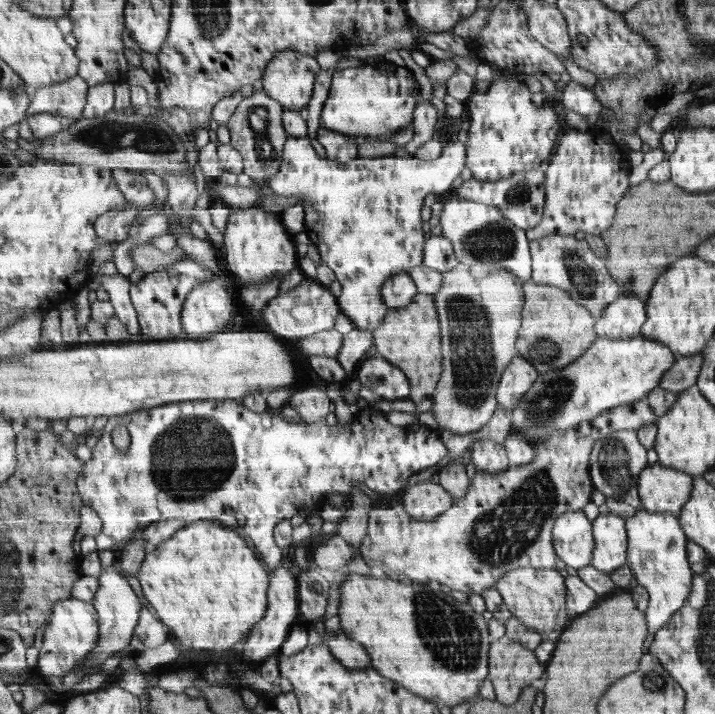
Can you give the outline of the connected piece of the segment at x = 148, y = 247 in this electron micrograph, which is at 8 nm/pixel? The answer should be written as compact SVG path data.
M151 243L135 245L133 247L133 262L135 268L138 268L145 274L151 272L163 273L167 268L171 268L175 262L187 259L187 251L177 245L171 253L165 253L155 248Z

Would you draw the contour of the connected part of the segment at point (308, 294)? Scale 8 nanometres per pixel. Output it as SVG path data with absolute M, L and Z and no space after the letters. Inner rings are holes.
M305 278L295 288L278 294L265 309L263 322L269 328L269 332L286 340L300 340L317 332L331 330L335 326L337 316L342 314L339 300L331 294L331 290L309 278Z

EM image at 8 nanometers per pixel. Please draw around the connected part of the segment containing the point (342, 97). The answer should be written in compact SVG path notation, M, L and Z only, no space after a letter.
M386 62L380 66L361 66L335 71L332 76L330 93L325 100L320 116L325 128L352 136L367 136L370 140L389 141L401 128L413 122L413 114L421 98L421 84L409 68Z

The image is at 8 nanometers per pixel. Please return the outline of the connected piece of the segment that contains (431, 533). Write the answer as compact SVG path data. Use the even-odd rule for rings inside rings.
M638 400L631 405L619 406L593 418L593 420L585 420L581 424L577 424L575 428L569 430L557 430L553 436L547 436L543 440L537 440L533 447L535 447L535 460L531 460L529 464L523 466L515 466L511 464L507 468L507 472L495 476L495 474L487 474L487 472L476 471L473 478L470 480L470 486L465 498L461 498L453 503L453 507L438 517L435 521L415 521L409 513L405 511L404 504L399 500L391 500L388 497L382 497L382 501L374 504L372 510L369 512L369 527L368 534L360 547L360 556L364 562L371 568L377 566L383 569L388 576L394 580L407 581L408 583L440 583L446 587L453 588L454 591L466 593L468 596L472 594L482 594L489 588L496 587L501 578L508 575L509 572L518 570L517 568L537 568L537 569L555 569L555 560L557 560L556 546L554 545L554 528L556 521L562 515L570 511L582 511L584 506L587 506L591 501L591 493L595 490L594 482L592 480L592 473L590 472L592 452L595 450L597 442L601 439L607 438L611 433L619 432L621 430L639 430L645 424L655 423L657 416L653 413L652 408L649 407L646 400Z

